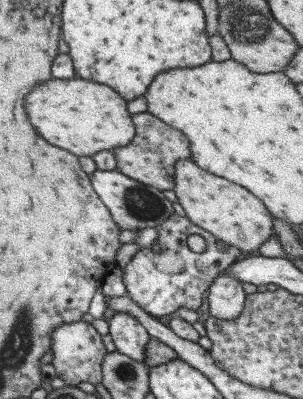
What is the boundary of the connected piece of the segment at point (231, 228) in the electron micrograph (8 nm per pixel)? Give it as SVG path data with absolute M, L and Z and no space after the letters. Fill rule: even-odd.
M189 159L175 162L172 191L185 216L195 226L203 228L217 240L239 249L243 254L255 252L272 233L273 219L259 199L245 188L235 186L201 168L195 168L195 164Z

